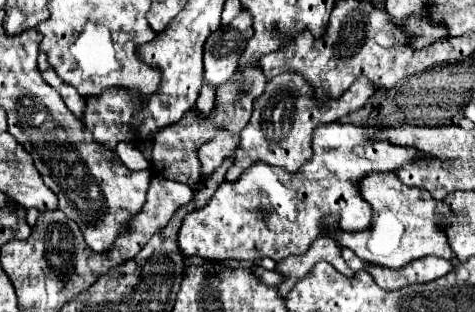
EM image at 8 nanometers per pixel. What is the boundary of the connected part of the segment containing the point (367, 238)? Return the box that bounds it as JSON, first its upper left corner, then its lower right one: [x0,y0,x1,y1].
[323,171,455,269]

